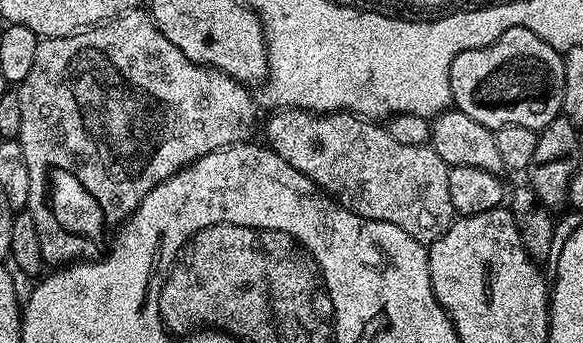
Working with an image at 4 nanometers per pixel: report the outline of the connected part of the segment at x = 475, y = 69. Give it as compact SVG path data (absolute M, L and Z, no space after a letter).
M510 27L493 45L462 51L450 67L452 105L493 131L507 125L530 127L537 131L544 129L555 117L561 116L563 90L564 58L561 50L550 47L550 43L526 27Z

